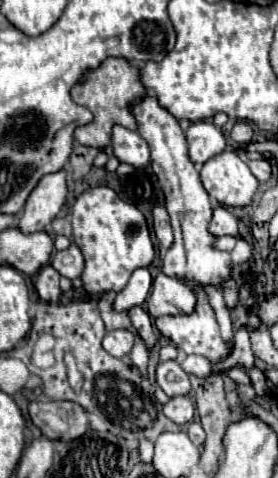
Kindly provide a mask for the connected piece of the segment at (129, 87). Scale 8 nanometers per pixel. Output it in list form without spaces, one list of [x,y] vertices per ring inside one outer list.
[[[108,57],[102,61],[100,67],[90,69],[84,73],[82,81],[76,83],[70,91],[72,101],[90,109],[94,119],[88,125],[82,125],[74,131],[74,137],[88,147],[104,149],[110,143],[110,131],[112,125],[122,125],[128,129],[136,129],[136,119],[132,117],[128,103],[134,99],[140,99],[144,95],[144,87],[140,83],[140,71],[136,67],[130,67],[130,63],[122,57]]]

